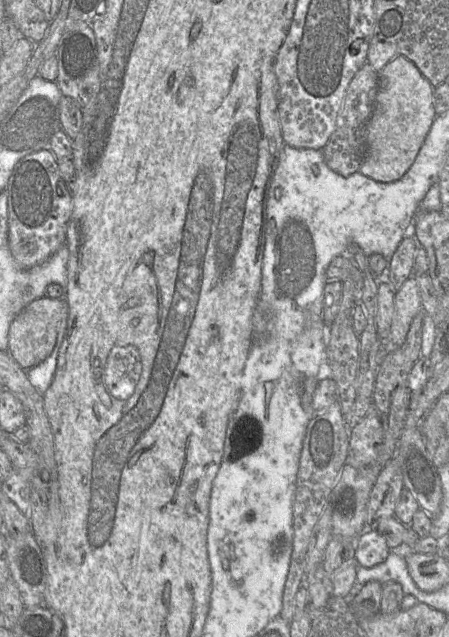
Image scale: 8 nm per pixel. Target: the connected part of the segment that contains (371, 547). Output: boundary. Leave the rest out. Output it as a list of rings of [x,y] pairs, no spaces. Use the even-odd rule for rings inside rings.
[[[367,528],[355,548],[355,559],[366,568],[374,567],[386,560],[391,549],[385,538],[375,528]]]

